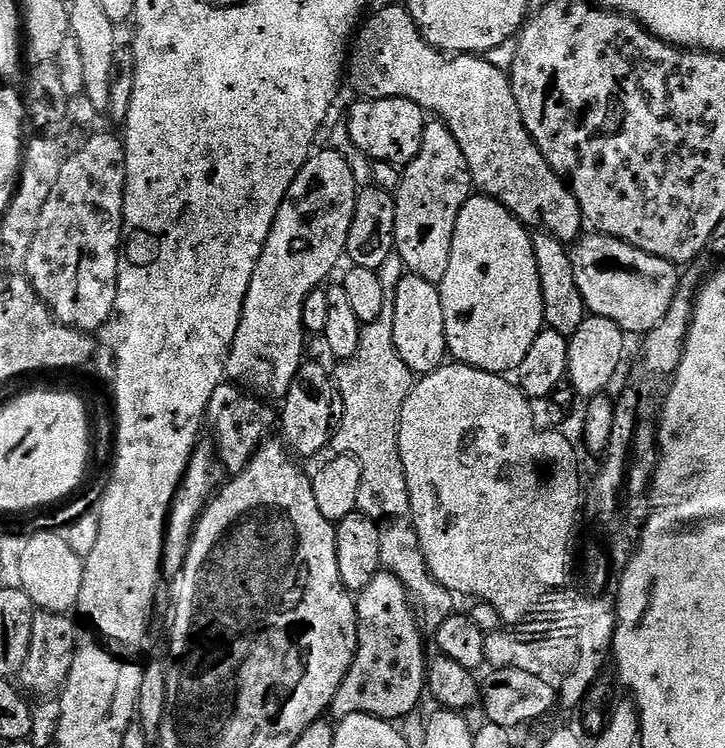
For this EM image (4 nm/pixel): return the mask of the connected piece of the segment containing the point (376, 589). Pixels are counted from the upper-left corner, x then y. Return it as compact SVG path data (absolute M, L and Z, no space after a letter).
M381 570L376 573L373 580L368 583L365 588L359 589L358 599L356 600L356 619L360 626L360 642L356 647L356 657L354 662L350 666L350 670L346 674L346 678L340 683L340 689L338 694L332 699L332 707L330 709L331 715L336 715L336 718L343 718L354 714L355 712L370 712L375 716L382 716L385 720L390 720L393 722L399 721L399 716L408 716L416 707L420 704L420 699L426 696L426 689L428 686L428 672L430 669L430 655L424 649L424 636L420 633L420 628L422 629L421 621L418 619L418 612L414 607L413 597L410 595L407 586L403 584L402 581L395 576L394 573L387 570Z

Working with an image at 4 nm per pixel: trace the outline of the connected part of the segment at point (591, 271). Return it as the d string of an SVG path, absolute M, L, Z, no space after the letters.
M597 233L583 240L578 253L585 284L585 307L593 315L608 316L625 333L650 331L668 314L681 279L679 267L664 256L654 255L622 237Z

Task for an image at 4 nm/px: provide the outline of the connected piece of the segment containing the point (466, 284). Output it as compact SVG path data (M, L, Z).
M476 194L469 199L460 211L452 257L443 273L443 287L448 287L447 295L460 303L462 311L468 315L468 332L476 339L475 367L485 368L487 372L508 374L519 369L520 364L530 354L534 338L546 327L544 304L544 283L541 280L539 262L536 260L533 233L528 233L516 220L504 217L504 208L488 194Z

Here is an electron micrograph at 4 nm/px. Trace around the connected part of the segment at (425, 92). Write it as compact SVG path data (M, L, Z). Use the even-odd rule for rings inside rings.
M402 4L388 6L368 22L366 20L359 29L352 52L352 71L354 70L356 82L362 92L360 94L371 100L406 97L425 110L432 107L443 114L441 117L456 140L464 142L468 165L479 189L488 192L498 190L522 198L530 207L541 208L550 220L562 220L569 215L576 215L577 208L567 200L567 181L562 180L563 175L549 158L545 147L543 150L528 128L522 104L507 72L488 61L487 57L473 53L451 53L440 44L436 35L423 35L420 29L425 30L428 26L424 25L423 6L424 4L420 4L420 16L410 15L407 7Z

